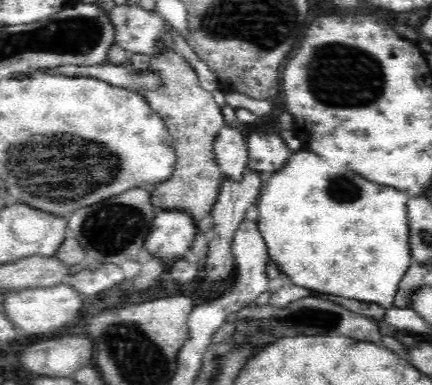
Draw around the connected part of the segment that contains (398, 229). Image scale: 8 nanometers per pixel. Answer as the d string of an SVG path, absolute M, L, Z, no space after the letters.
M302 147L292 152L286 165L267 181L264 191L259 193L253 208L257 226L268 245L272 261L278 263L294 285L332 293L350 299L382 303L382 307L393 306L394 297L404 273L414 261L409 244L406 201L410 196L402 190L371 183L350 168L331 166L322 157Z

